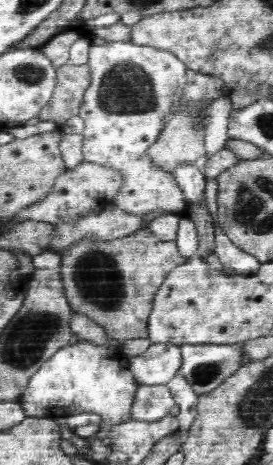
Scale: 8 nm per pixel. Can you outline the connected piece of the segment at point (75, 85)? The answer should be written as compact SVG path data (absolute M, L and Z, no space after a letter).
M69 62L56 69L56 84L52 99L39 112L42 121L52 120L60 126L79 114L84 93L91 83L91 70L87 64L74 66Z

